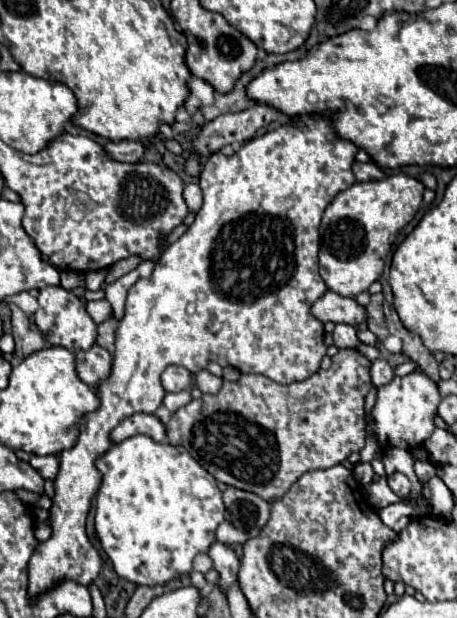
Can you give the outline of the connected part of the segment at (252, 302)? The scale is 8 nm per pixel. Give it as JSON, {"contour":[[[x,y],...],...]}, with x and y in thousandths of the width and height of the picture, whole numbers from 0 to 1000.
{"contour":[[[700,191],[665,194],[643,204],[613,204],[560,220],[508,252],[473,246],[455,256],[438,282],[446,330],[407,379],[359,401],[333,447],[324,453],[302,453],[280,469],[276,505],[254,531],[245,599],[210,628],[219,660],[175,676],[166,722],[131,735],[131,764],[118,777],[123,803],[109,822],[114,867],[88,877],[61,916],[61,955],[70,964],[123,948],[140,935],[193,948],[219,929],[214,890],[184,854],[201,803],[223,777],[223,767],[206,754],[206,741],[245,722],[241,699],[271,676],[298,667],[341,667],[363,641],[350,618],[350,605],[363,592],[403,589],[429,605],[446,599],[464,579],[481,592],[508,592],[530,605],[573,605],[608,621],[661,618],[700,595],[700,583],[713,573],[709,524],[678,505],[678,495],[718,472],[696,443],[696,372],[713,333],[735,314],[779,294],[770,285],[779,243],[770,230],[731,217],[718,191]]]}

